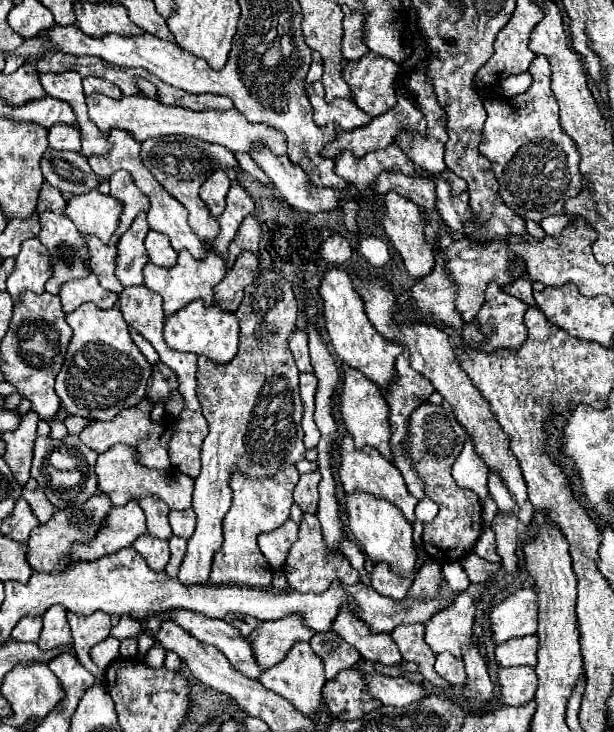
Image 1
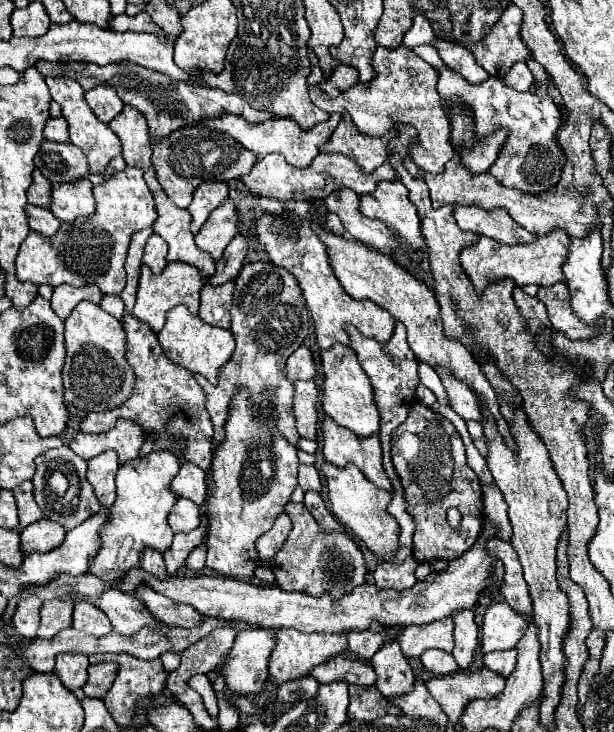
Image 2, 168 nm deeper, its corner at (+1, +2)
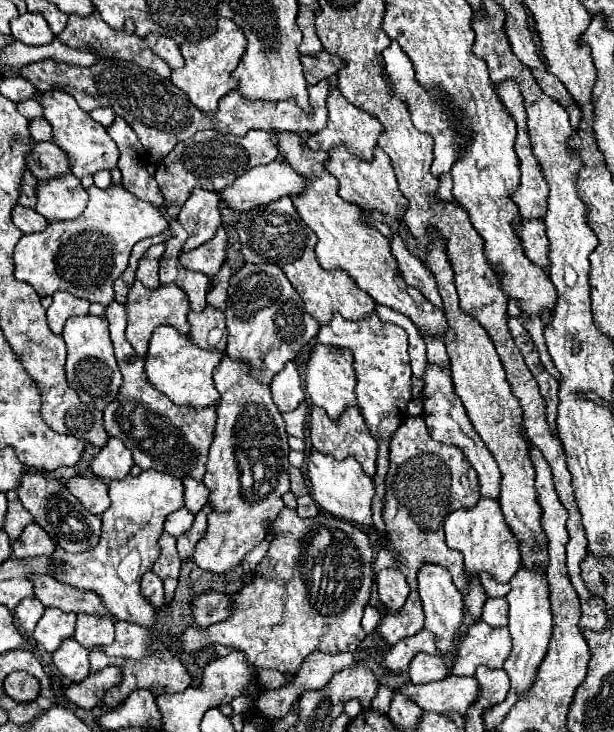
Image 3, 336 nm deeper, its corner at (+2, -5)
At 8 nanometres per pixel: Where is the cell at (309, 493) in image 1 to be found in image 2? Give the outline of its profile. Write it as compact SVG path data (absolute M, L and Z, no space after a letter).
M298 465L298 485L304 489L304 491L320 491L322 485L320 485L320 475L316 471L316 467L308 467L308 465Z

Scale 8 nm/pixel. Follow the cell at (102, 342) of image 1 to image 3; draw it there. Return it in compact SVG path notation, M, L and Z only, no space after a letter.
M91 314L71 316L65 322L61 336L67 344L67 362L65 362L67 384L79 394L79 398L85 404L95 406L97 410L103 410L107 404L115 400L119 386L123 384L123 376L119 372L119 366L113 354L113 344L109 338L107 318L91 316Z

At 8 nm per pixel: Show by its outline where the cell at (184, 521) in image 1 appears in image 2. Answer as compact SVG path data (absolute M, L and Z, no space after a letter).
M180 499L170 515L168 515L168 523L172 527L174 533L182 531L182 533L188 533L190 529L198 527L200 525L200 507L196 507L192 501L188 499Z

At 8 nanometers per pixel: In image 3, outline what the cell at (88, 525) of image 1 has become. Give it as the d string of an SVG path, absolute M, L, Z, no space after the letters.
M29 524L23 534L13 542L13 556L15 558L33 558L33 556L51 556L57 544L49 538L49 534L37 526Z

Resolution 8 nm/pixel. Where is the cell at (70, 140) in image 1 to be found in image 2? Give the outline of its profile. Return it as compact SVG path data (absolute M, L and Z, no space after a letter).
M64 117L48 119L48 121L46 121L46 127L44 127L44 137L50 139L50 141L66 143L66 141L68 141L68 125L66 125Z

